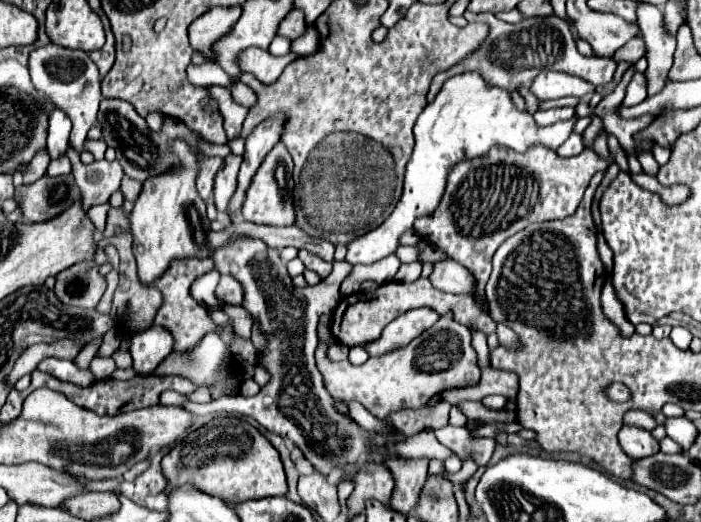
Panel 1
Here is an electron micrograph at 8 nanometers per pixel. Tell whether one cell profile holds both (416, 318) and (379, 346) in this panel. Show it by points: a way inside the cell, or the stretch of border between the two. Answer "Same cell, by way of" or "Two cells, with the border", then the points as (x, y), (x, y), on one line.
Same cell, by way of (397, 338)

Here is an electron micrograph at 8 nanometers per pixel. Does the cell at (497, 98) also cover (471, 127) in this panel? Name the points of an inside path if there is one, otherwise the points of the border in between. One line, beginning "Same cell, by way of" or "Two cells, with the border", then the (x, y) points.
Same cell, by way of (482, 113)

